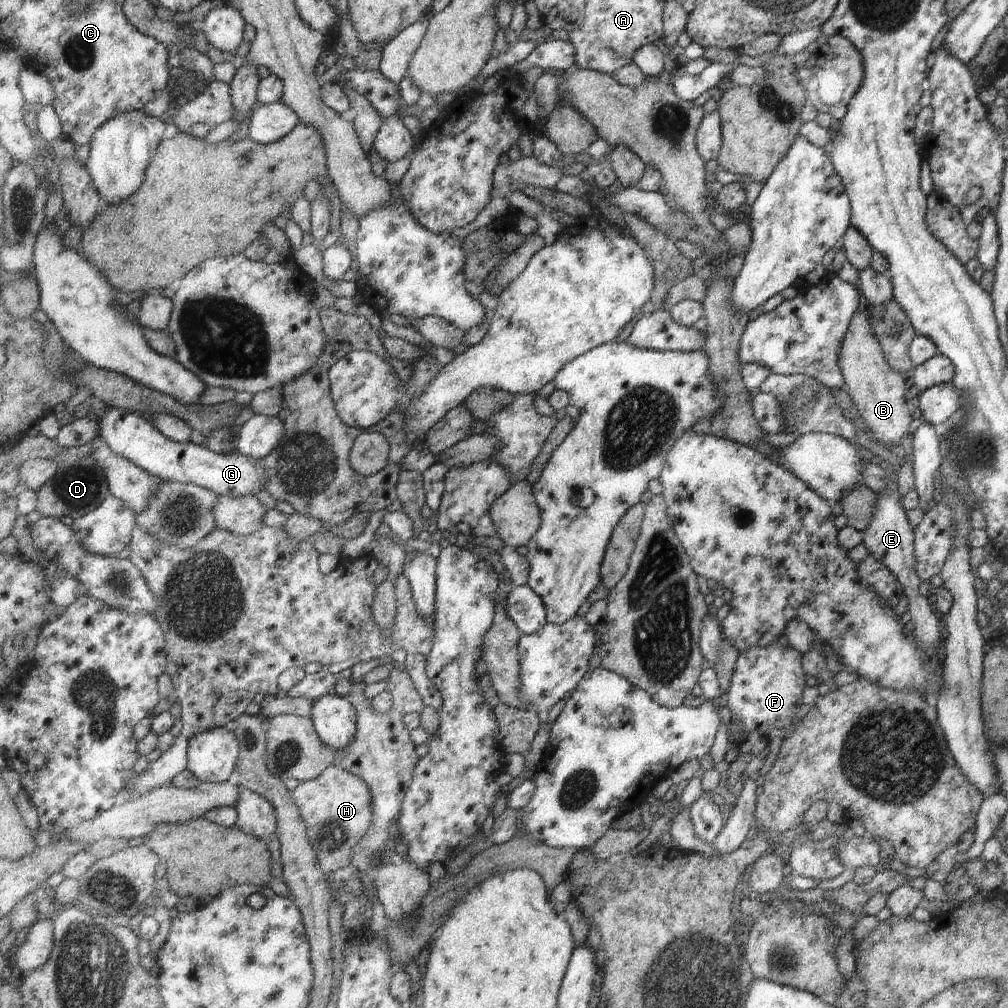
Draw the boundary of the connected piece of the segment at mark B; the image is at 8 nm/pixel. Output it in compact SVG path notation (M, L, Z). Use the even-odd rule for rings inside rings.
M855 311L849 319L847 330L843 333L838 352L837 368L843 377L845 392L855 404L861 420L867 430L885 447L897 446L901 439L906 440L905 433L909 428L910 414L905 405L906 385L898 372L891 370L882 355L880 344L871 334L867 317L861 311Z

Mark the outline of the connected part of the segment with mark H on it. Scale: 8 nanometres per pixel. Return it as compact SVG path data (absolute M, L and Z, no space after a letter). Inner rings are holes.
M333 765L319 778L301 781L293 790L293 800L307 826L311 846L325 873L341 870L352 864L351 852L367 836L373 824L373 796L371 790L359 776L344 767Z

